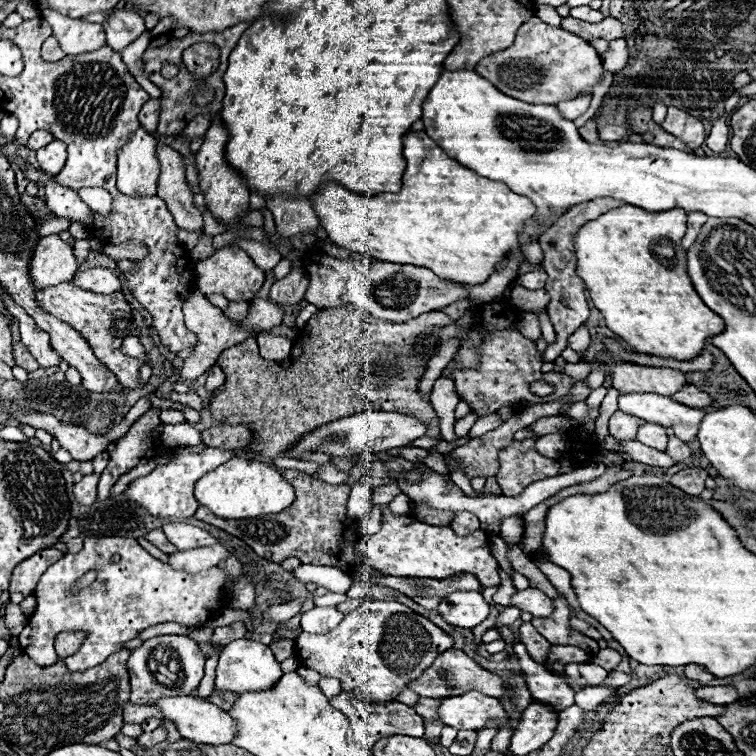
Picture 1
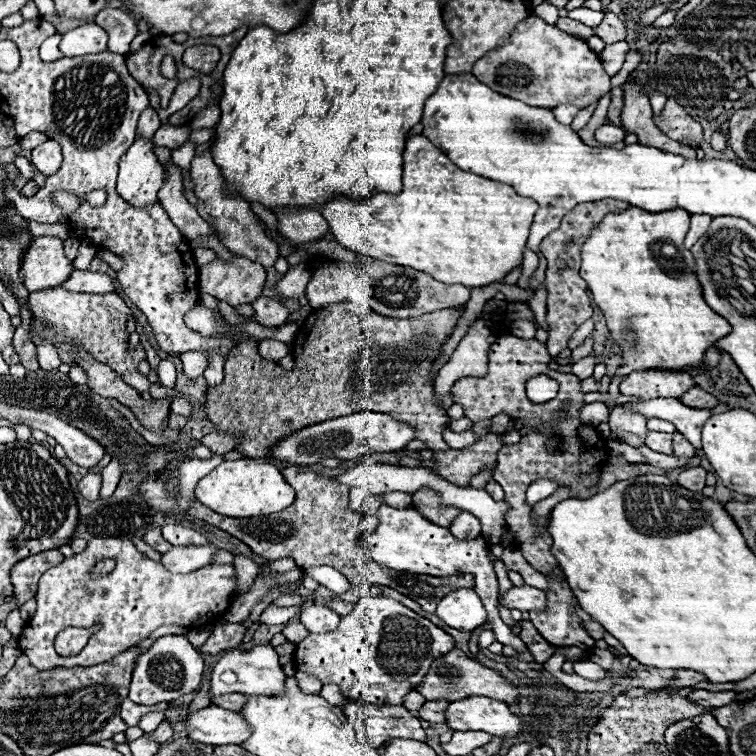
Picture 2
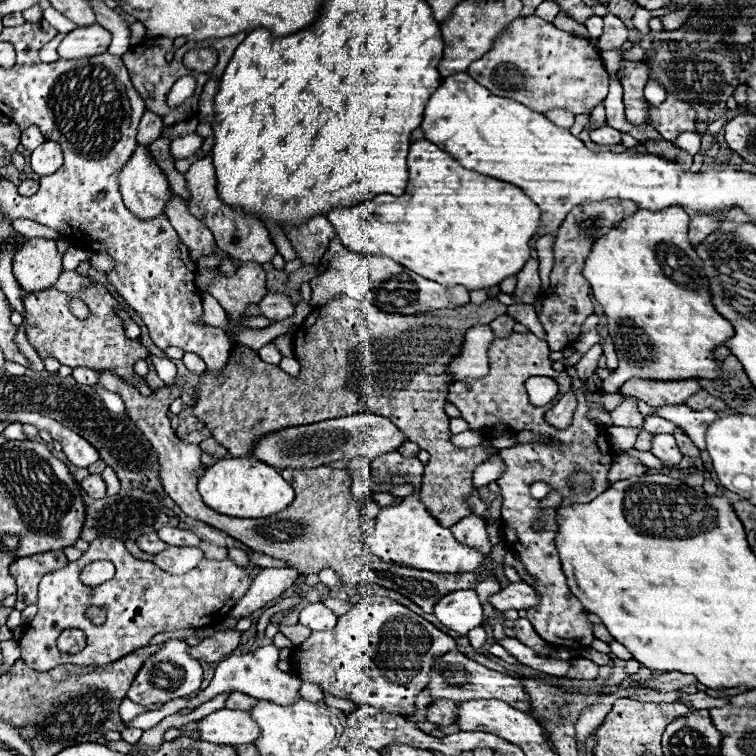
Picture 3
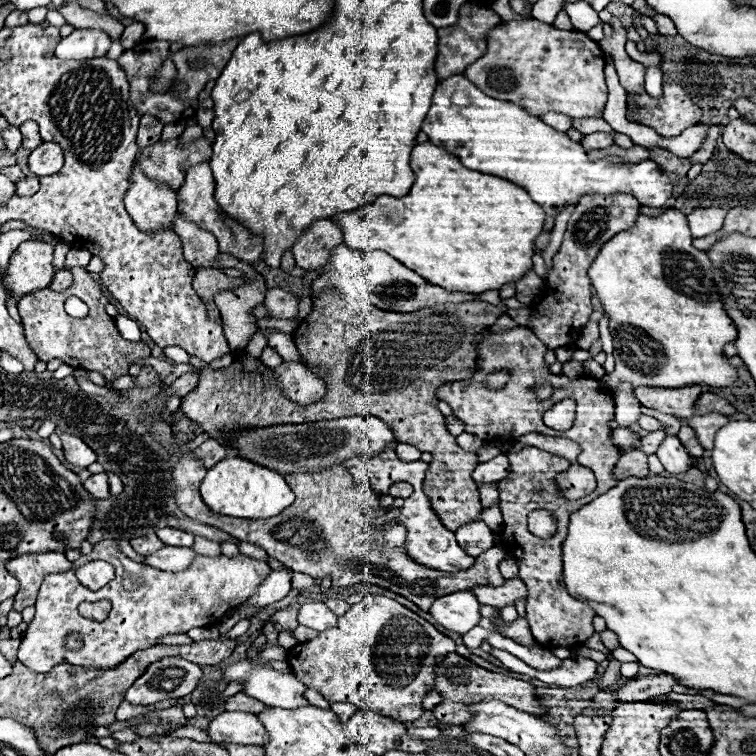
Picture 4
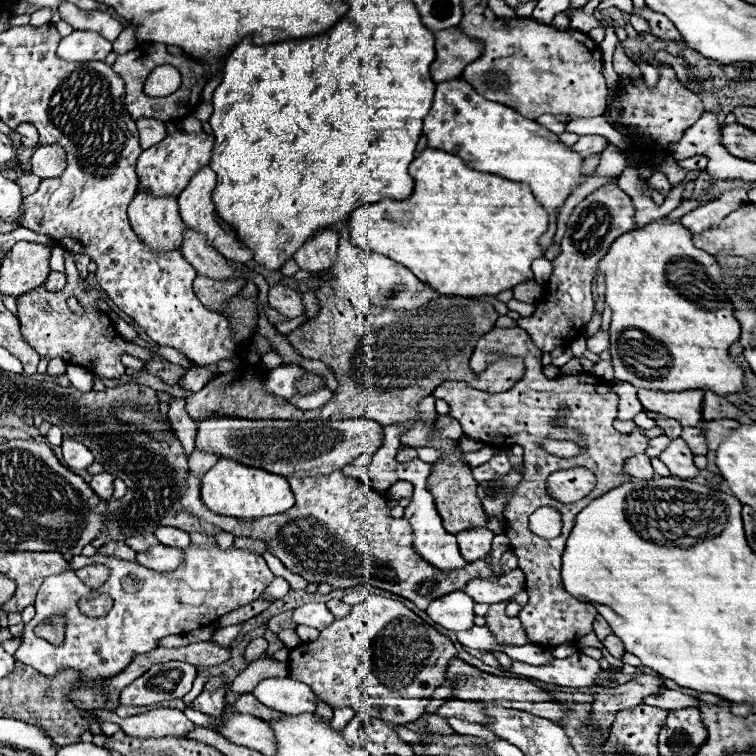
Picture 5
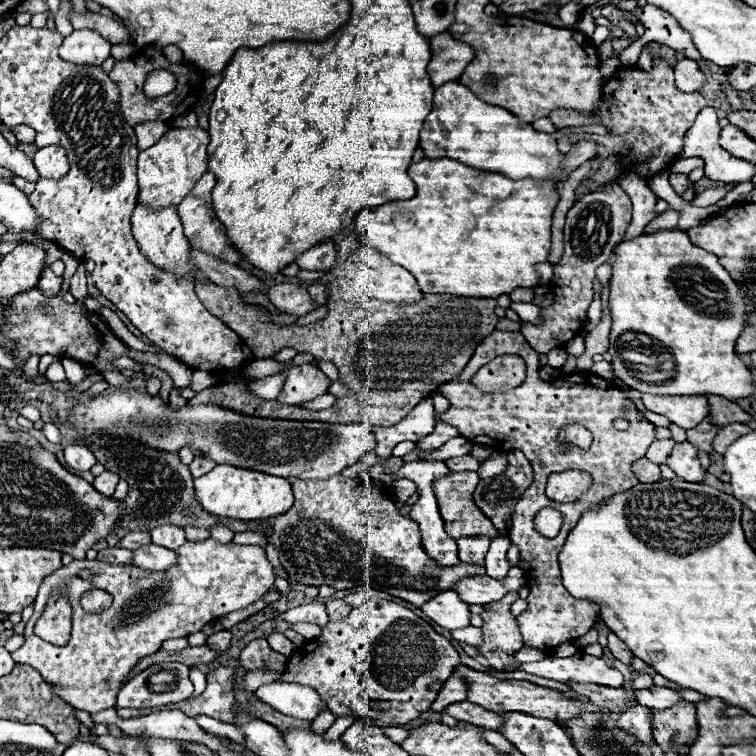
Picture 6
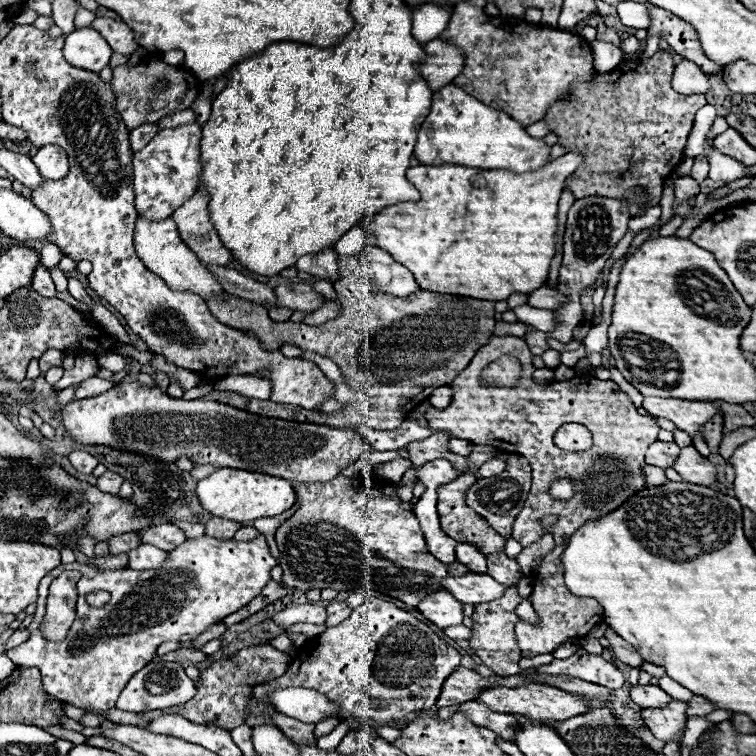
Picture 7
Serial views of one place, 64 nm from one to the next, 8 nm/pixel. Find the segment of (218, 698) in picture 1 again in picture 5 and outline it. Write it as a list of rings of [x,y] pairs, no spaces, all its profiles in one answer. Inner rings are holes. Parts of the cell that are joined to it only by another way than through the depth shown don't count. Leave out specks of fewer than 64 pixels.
[[[242,694],[236,702],[232,702],[232,710],[242,712],[242,714],[252,714],[252,716],[262,718],[262,720],[272,720],[280,714],[280,712],[274,712],[272,708],[260,704],[252,694]]]

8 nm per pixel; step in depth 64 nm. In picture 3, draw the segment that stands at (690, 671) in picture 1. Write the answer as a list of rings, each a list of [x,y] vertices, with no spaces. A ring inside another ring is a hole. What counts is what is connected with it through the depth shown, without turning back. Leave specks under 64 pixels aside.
[[[670,672],[670,674],[656,676],[652,680],[646,680],[644,688],[654,688],[658,692],[670,692],[670,690],[678,690],[678,688],[692,686],[692,684],[696,684],[696,676],[688,676],[682,672]]]

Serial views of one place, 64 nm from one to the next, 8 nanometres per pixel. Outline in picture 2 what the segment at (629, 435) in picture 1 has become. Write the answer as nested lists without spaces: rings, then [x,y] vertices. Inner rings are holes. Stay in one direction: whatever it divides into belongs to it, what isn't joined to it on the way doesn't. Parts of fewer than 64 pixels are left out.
[[[614,408],[610,412],[610,430],[616,432],[626,444],[630,446],[642,446],[644,434],[646,434],[646,418],[636,412],[628,412],[624,408]]]

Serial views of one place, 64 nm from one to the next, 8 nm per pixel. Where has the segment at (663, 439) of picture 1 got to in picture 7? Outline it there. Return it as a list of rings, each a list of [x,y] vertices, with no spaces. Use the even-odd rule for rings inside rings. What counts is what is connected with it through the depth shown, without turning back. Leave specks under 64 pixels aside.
[[[684,446],[680,448],[680,454],[672,468],[690,484],[700,484],[700,486],[710,486],[716,480],[714,474],[714,464],[710,464],[706,458],[698,454],[694,446]]]

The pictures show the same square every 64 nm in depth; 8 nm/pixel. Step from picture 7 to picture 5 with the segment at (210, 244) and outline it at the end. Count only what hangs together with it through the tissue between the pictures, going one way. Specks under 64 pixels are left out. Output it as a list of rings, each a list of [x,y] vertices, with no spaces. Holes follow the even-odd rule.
[[[210,166],[206,168],[200,168],[192,180],[188,182],[188,186],[178,194],[178,204],[180,204],[180,216],[182,216],[182,222],[196,230],[196,232],[202,232],[206,234],[208,242],[224,256],[224,258],[230,258],[234,262],[248,262],[254,258],[254,252],[238,238],[236,230],[232,226],[228,226],[216,212],[216,206],[212,202],[212,190],[214,190],[214,184],[216,184],[216,174],[210,170]]]

